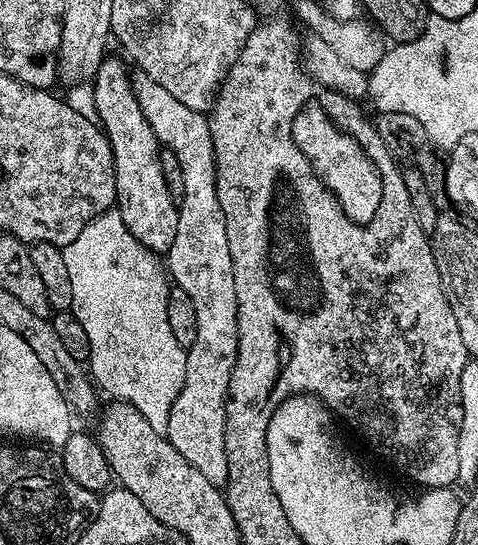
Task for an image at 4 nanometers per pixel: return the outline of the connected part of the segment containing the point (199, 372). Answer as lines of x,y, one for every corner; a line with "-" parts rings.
140,69
132,72
135,97
139,101
139,109
147,117
147,125
155,133
158,144
164,150
175,153
179,157
179,165
183,165
183,197
179,200
179,229
175,229
175,241
171,241
171,249
167,253
167,271
172,282
191,297
195,304
195,318
199,321
199,337
195,337
195,345
187,348
187,373
183,381
183,389
175,397
169,414
167,438
207,481
218,485
224,484
227,477
227,449
225,448
225,398
229,396
231,373
235,369
235,357
239,345
239,325
237,324
237,298
235,297
235,273
231,261
231,245
227,245
227,225
223,217
223,209
219,205
217,192
217,169
215,167
215,145
211,141
211,129
208,118
195,109
187,109
183,101
178,101
172,93
167,93
163,85
151,81
147,73

